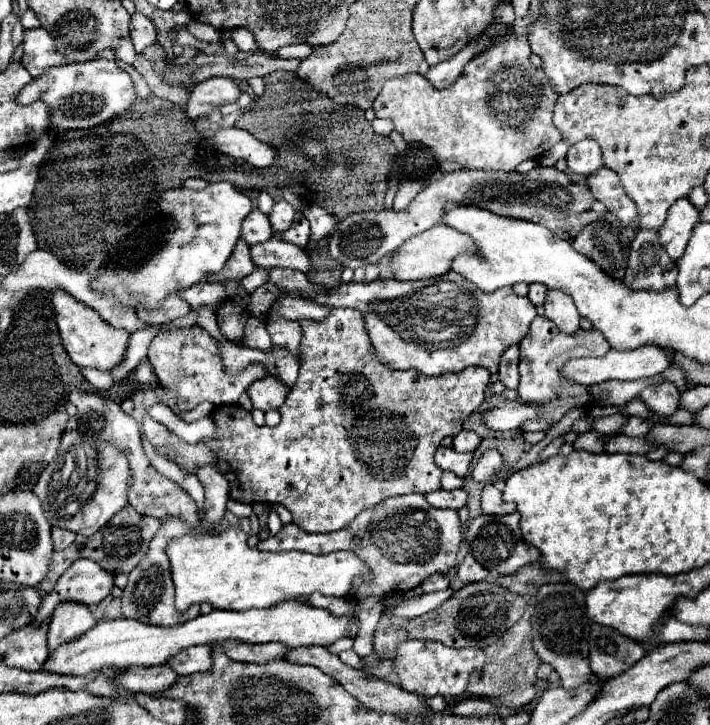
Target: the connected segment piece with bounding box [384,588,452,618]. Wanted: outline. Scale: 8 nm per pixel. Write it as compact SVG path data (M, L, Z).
M452 588L442 590L442 592L416 596L412 600L406 600L406 602L398 604L396 608L384 610L384 616L408 616L408 618L414 618L414 616L420 616L420 614L426 614L426 612L438 608L438 604L442 604L446 598L450 598L450 592L452 592Z

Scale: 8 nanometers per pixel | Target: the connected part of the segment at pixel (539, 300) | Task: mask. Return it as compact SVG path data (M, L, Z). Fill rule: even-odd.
M530 284L530 292L528 292L528 298L530 298L530 302L534 304L534 306L540 306L540 304L544 304L544 298L546 298L546 286L542 286L542 284Z

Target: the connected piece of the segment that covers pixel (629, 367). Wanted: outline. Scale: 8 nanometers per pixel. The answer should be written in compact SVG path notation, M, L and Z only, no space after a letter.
M642 346L642 348L636 348L636 350L628 350L624 354L616 354L616 350L610 348L610 352L604 354L602 358L576 358L576 360L570 360L564 366L562 376L566 376L572 382L578 382L578 384L592 386L592 384L600 384L600 382L608 382L608 380L638 380L638 378L656 376L662 370L666 370L670 364L672 364L672 360L660 348Z

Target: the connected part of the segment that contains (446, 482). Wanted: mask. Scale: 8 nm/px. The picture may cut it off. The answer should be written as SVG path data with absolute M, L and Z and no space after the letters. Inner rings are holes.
M452 472L442 474L442 488L444 490L454 490L454 488L462 488L462 486L464 486L464 478L454 476Z

